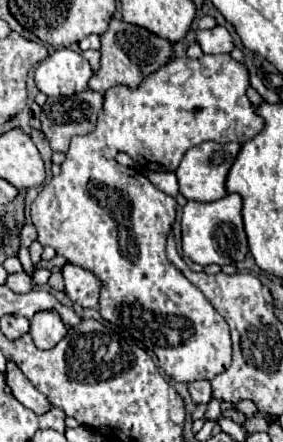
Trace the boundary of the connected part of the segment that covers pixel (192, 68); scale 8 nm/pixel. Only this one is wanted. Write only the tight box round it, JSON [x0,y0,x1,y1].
[31,54,263,384]

